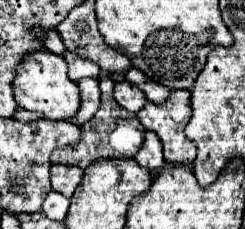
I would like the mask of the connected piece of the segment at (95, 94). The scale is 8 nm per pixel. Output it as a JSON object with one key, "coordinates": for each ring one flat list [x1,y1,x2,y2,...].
{"coordinates":[[96,77,80,79,78,87,80,87,82,103,80,103,80,113,76,113,76,117,72,117,72,121,76,121,76,125,84,125,100,109,100,87,98,87]]}

